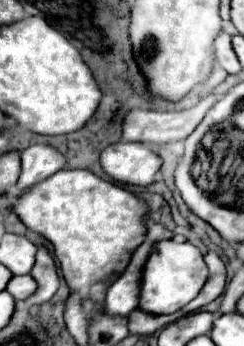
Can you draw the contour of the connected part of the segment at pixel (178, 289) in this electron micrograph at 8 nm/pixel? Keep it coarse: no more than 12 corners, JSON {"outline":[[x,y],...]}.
{"outline":[[154,244],[138,306],[174,314],[200,294],[196,246]]}

